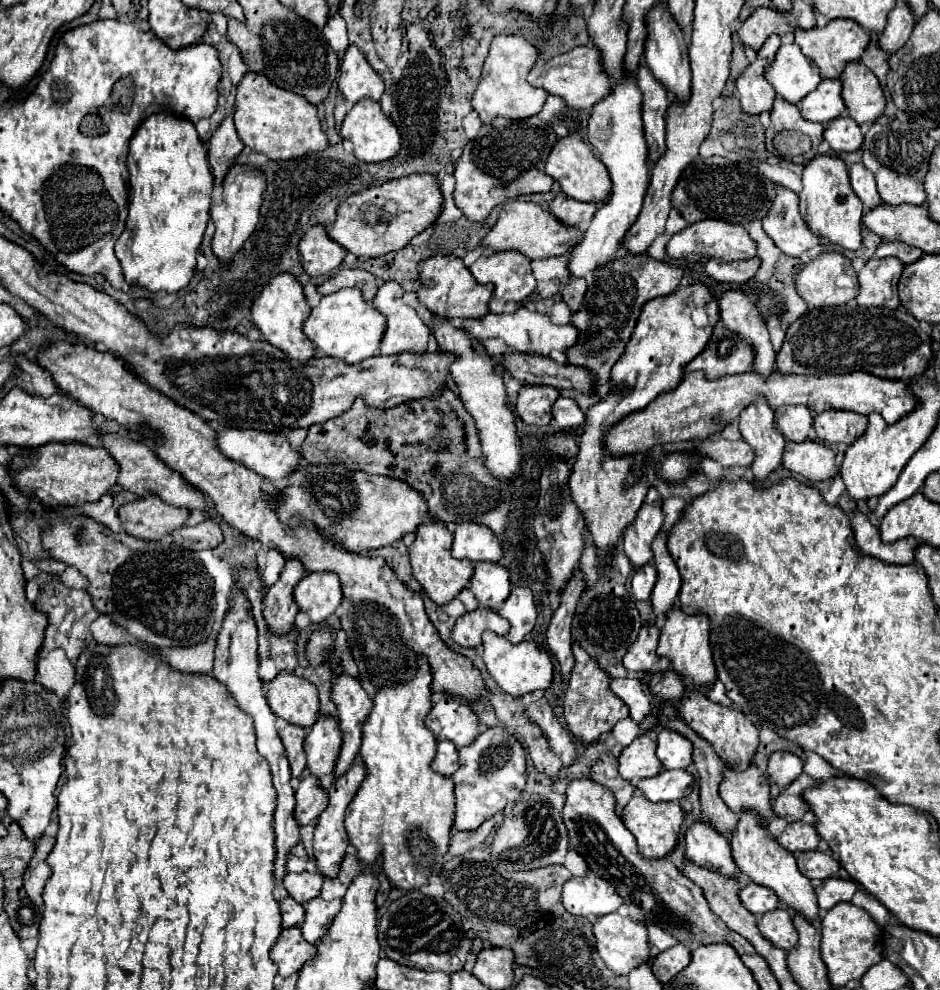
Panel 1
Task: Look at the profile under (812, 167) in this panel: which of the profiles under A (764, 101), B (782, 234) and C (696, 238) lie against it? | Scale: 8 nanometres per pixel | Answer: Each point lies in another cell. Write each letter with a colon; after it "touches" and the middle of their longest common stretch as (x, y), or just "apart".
A: apart
B: touches (805, 220)
C: apart

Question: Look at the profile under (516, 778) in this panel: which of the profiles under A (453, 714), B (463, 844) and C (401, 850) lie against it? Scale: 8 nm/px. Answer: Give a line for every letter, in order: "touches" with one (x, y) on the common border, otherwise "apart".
A: touches (455, 744)
B: touches (475, 829)
C: touches (446, 776)

